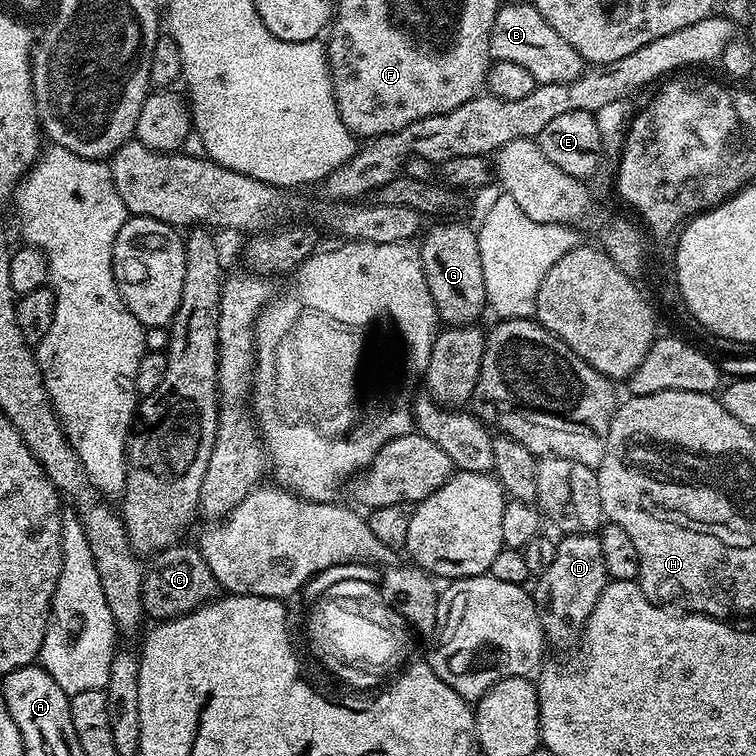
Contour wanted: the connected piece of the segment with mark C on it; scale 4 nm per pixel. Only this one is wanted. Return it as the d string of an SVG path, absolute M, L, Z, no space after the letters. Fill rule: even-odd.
M184 542L173 544L147 561L142 582L142 606L149 621L175 620L177 616L185 616L187 612L217 599L218 585L210 566L206 566L206 558L199 547L187 548L186 545Z

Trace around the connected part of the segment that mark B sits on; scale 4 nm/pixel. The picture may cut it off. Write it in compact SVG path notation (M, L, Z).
M535 3L508 4L497 7L492 33L488 39L488 51L492 60L518 62L536 79L537 84L574 82L586 70L586 63L580 57L577 45L563 32L556 32L554 26L542 18Z

